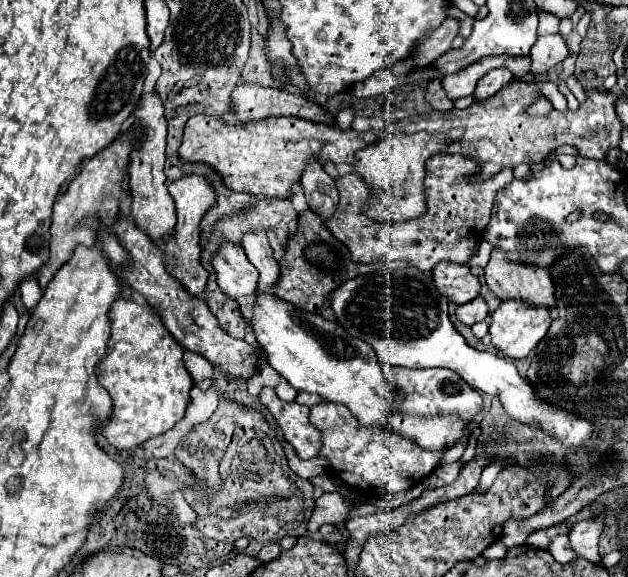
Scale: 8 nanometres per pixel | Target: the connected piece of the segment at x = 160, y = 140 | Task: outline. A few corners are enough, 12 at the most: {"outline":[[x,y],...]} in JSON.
{"outline":[[157,93],[135,109],[131,153],[129,217],[155,245],[173,233],[165,187],[167,121]]}

